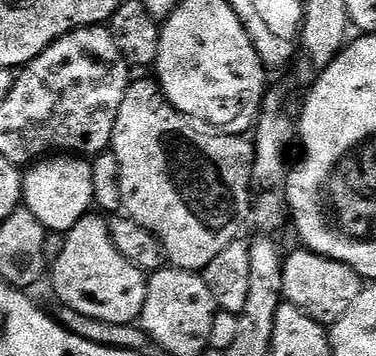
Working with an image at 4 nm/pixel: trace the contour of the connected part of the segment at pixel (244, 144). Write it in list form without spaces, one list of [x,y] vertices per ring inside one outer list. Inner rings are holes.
[[[134,78],[130,82],[127,97],[123,97],[123,105],[119,105],[119,117],[115,117],[111,154],[119,161],[124,214],[139,221],[139,225],[160,240],[165,258],[172,266],[184,271],[204,272],[205,267],[242,234],[241,215],[248,211],[250,214],[255,199],[251,190],[252,142],[245,135],[202,129],[194,120],[180,115],[167,101],[156,78]]]

